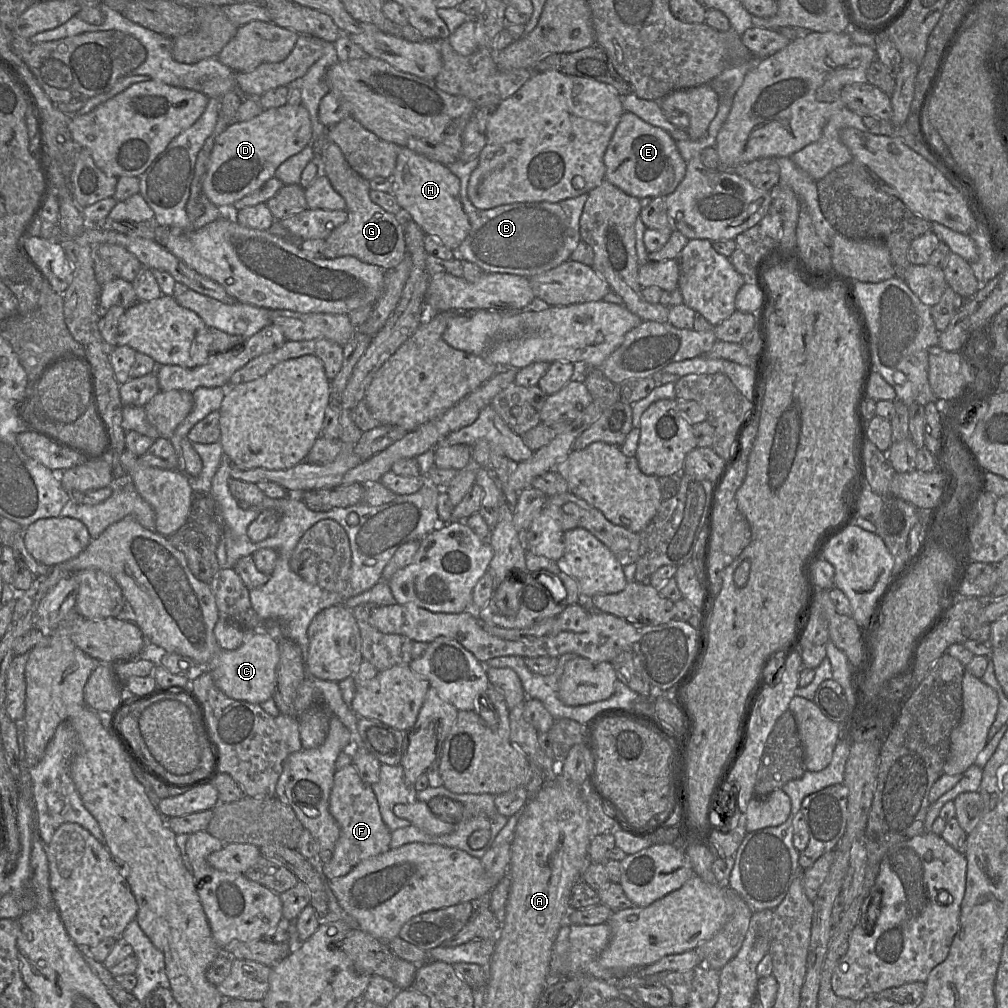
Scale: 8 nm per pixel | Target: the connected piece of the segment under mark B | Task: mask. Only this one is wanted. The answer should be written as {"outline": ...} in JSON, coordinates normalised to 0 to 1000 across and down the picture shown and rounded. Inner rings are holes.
{"outline":[[[469,114],[458,133],[458,148],[454,158],[443,164],[456,179],[456,197],[466,221],[466,229],[452,247],[452,253],[475,264],[480,272],[504,271],[524,276],[563,259],[576,239],[575,215],[582,192],[552,201],[513,200],[484,208],[473,207],[464,196],[463,187],[481,143],[482,135],[475,131],[474,121]]]}

